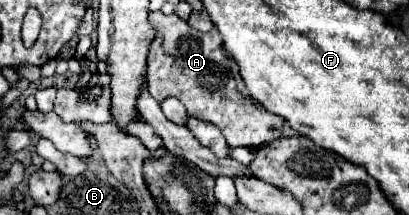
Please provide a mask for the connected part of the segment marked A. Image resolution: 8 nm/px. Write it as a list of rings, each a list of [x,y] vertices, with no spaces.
[[[183,24],[181,40],[153,40],[149,46],[147,84],[157,102],[167,96],[175,96],[189,114],[215,124],[225,136],[229,148],[253,148],[277,140],[285,120],[259,106],[259,102],[245,92],[237,76],[235,60],[229,58],[215,28],[211,32],[199,32]]]

